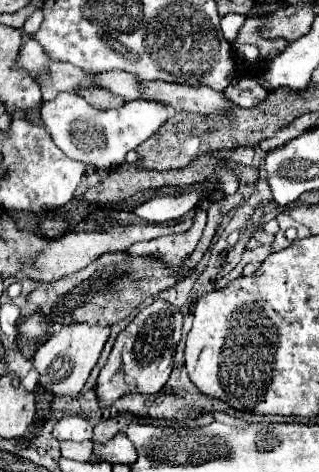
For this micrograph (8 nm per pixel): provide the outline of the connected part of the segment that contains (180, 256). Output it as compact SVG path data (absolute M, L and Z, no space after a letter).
M196 206L194 212L196 212L194 222L186 232L136 242L136 244L132 244L128 248L128 252L130 254L154 254L162 262L170 262L174 266L180 264L196 248L196 244L198 244L198 240L202 236L202 230L206 226L206 212L200 206Z

